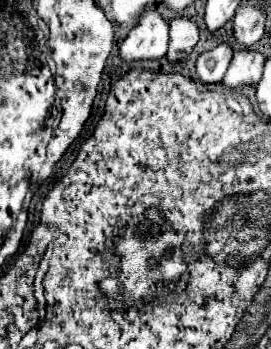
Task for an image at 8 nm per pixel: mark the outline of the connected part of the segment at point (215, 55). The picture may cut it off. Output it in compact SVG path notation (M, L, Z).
M221 42L219 46L215 46L213 50L201 54L197 58L197 76L201 82L205 84L211 84L211 82L221 82L225 72L227 72L227 66L233 58L233 46L227 44L227 42Z

